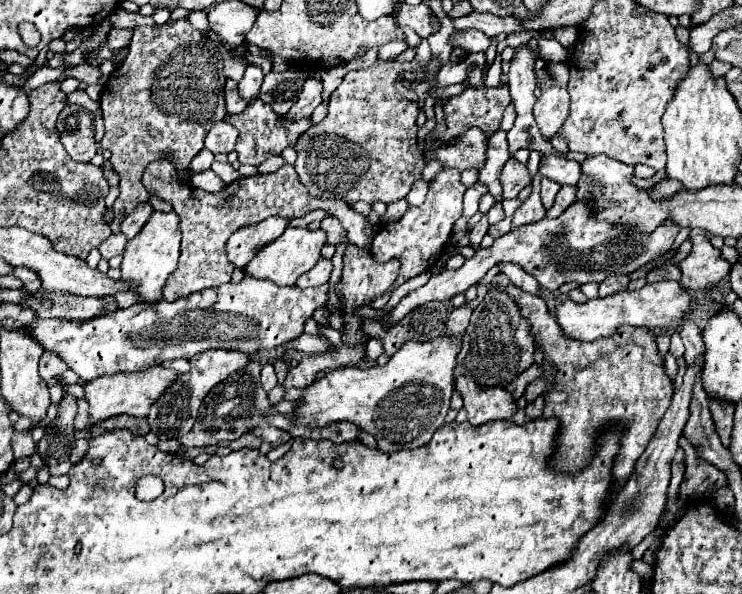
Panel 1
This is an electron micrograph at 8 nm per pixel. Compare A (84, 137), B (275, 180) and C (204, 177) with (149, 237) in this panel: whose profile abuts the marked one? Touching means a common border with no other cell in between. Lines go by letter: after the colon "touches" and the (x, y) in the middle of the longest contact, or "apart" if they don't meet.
A: apart
B: touches (179, 252)
C: apart

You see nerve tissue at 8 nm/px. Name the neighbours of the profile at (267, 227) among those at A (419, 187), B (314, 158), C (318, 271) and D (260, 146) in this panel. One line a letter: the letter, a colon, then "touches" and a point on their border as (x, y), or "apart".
A: apart
B: apart
C: apart
D: apart

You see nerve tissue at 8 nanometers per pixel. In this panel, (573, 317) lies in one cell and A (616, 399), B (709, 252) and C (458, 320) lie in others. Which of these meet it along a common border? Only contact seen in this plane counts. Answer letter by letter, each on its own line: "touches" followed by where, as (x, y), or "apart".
A: touches (601, 336)
B: touches (683, 287)
C: apart

